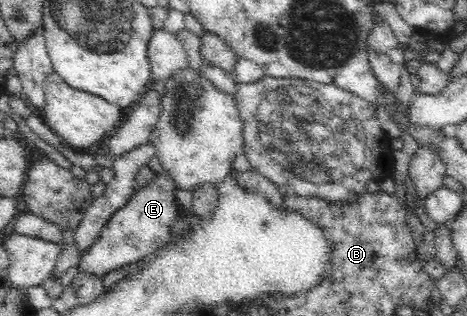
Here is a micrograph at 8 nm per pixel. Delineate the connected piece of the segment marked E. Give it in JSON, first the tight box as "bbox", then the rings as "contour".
{"bbox":[78,178,181,280],"contour":[[[173,178],[153,180],[147,188],[135,192],[130,200],[110,217],[93,244],[82,252],[78,264],[80,273],[92,274],[103,280],[109,272],[135,264],[141,257],[149,256],[167,243],[169,226],[181,211],[179,204],[175,204],[171,182]]]}

